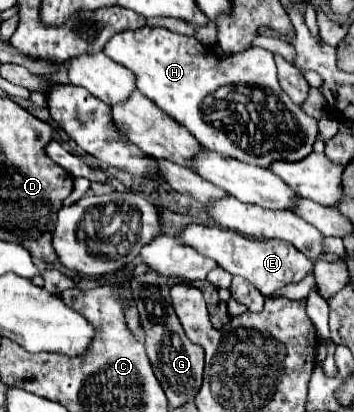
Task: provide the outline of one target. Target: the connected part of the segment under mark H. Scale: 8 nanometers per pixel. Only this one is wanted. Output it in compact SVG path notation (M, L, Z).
M144 26L114 36L110 44L106 44L104 54L132 70L136 74L138 90L146 98L150 98L160 110L164 110L170 118L174 118L186 130L190 130L196 136L196 140L208 150L262 168L268 168L276 160L298 162L312 154L318 136L318 120L304 114L302 108L294 104L286 96L286 92L282 92L276 80L274 56L264 48L248 48L226 60L220 60L210 46L200 44L196 38L188 38L166 28Z

